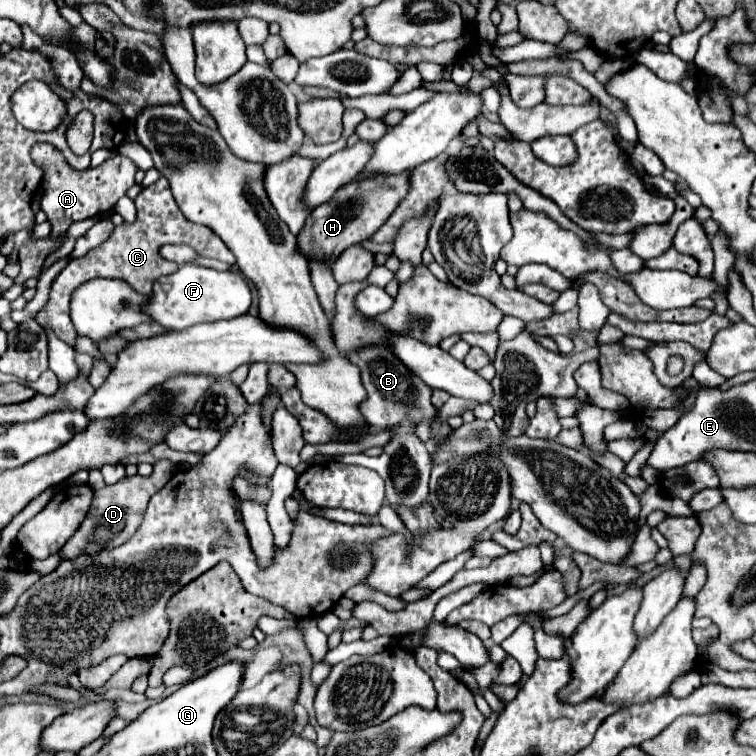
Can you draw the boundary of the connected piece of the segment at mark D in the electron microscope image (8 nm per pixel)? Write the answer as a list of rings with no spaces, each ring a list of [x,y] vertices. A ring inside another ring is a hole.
[[[159,460],[153,466],[153,474],[147,478],[131,476],[131,478],[125,478],[123,482],[117,482],[115,486],[105,486],[103,490],[97,490],[93,504],[91,504],[91,510],[89,510],[87,518],[83,520],[81,528],[59,550],[61,560],[73,560],[81,554],[97,554],[101,550],[111,550],[111,548],[125,544],[137,532],[151,496],[155,492],[159,492],[169,482],[171,476],[173,476],[173,464],[167,460]]]

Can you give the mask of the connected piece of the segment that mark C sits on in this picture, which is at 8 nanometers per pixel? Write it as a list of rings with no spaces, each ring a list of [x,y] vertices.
[[[159,178],[155,184],[143,188],[143,192],[135,198],[135,206],[137,206],[137,218],[135,222],[123,222],[121,226],[115,226],[115,230],[111,232],[109,240],[103,242],[101,246],[97,246],[95,250],[87,252],[81,258],[73,258],[69,262],[69,266],[57,276],[57,280],[51,286],[51,294],[49,294],[49,302],[47,306],[41,310],[39,320],[43,322],[51,322],[51,328],[57,330],[59,338],[63,342],[69,342],[69,346],[75,344],[77,340],[77,330],[69,318],[69,302],[71,302],[71,294],[85,282],[95,280],[95,278],[121,278],[125,282],[129,282],[137,292],[151,296],[153,292],[153,284],[161,278],[161,276],[169,276],[177,270],[177,266],[173,262],[167,262],[165,258],[161,258],[159,248],[163,244],[187,244],[197,252],[205,252],[205,258],[217,258],[221,262],[227,264],[235,264],[235,256],[231,254],[231,250],[223,244],[223,240],[219,236],[215,236],[211,230],[189,222],[181,210],[177,208],[171,190],[169,190],[169,182],[167,178]]]

